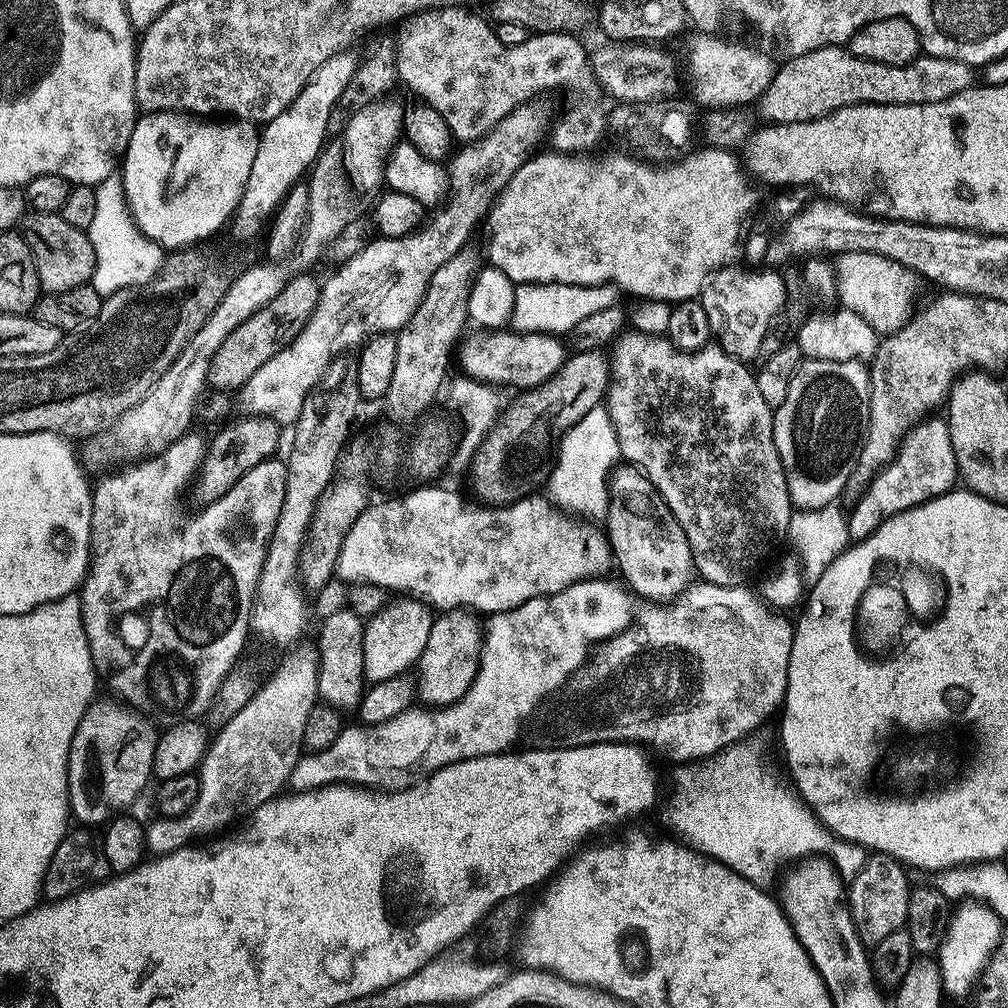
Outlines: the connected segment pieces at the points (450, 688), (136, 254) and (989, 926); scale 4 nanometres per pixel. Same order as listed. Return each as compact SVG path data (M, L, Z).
M452 608L443 611L433 619L430 638L426 638L426 650L422 650L418 661L418 696L428 706L447 706L460 700L462 694L474 682L480 669L480 649L482 647L482 624L477 617L465 608Z
M117 175L107 176L96 187L94 219L86 229L95 252L95 274L90 281L92 288L102 298L120 289L149 285L166 255L165 249L152 239L142 235L132 219L127 200L124 199L123 185Z
M960 904L949 915L943 942L936 951L936 964L940 968L943 991L954 996L966 995L975 980L983 975L985 965L999 944L1003 921L992 909L983 904Z

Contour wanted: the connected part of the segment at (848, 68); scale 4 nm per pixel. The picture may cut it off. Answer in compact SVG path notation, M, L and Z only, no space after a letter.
M829 46L783 61L776 69L776 77L761 94L758 109L760 108L761 114L765 116L765 121L774 124L793 124L817 120L819 116L828 116L840 108L849 108L855 104L933 104L973 87L972 72L974 68L971 64L961 60L938 58L931 54L921 54L911 64L890 66L858 58L844 46Z

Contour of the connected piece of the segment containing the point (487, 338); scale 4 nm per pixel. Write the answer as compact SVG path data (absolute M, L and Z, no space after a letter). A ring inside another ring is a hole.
M488 330L485 336L469 336L468 334L463 337L458 348L460 364L464 367L461 368L463 375L474 378L477 382L482 382L486 386L486 390L492 392L494 388L498 388L506 380L512 380L518 384L534 384L550 374L550 370L542 370L544 360L538 358L542 355L540 346L546 339L545 333L525 332L523 330L492 331L496 330Z

